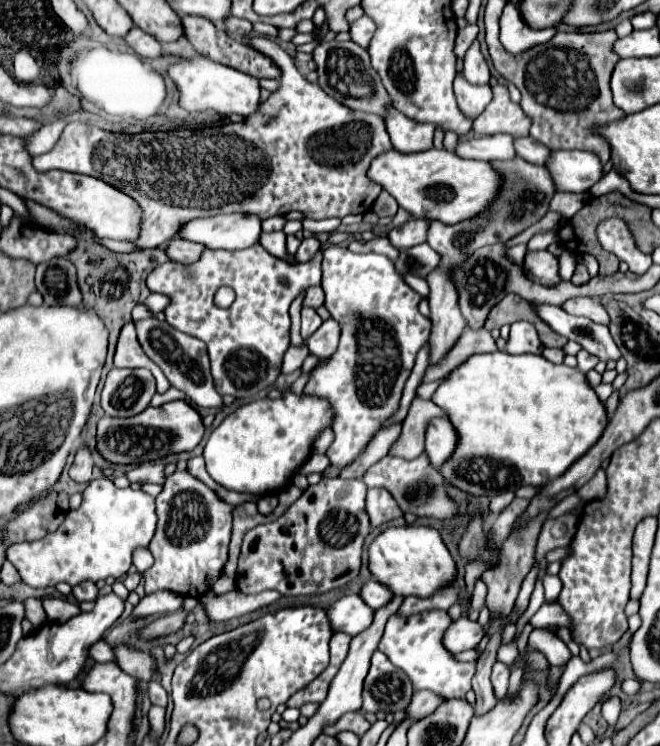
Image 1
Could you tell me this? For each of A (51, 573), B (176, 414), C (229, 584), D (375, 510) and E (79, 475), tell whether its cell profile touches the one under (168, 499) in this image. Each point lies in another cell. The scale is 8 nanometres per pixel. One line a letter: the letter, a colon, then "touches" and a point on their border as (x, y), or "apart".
A: touches (156, 522)
B: apart
C: touches (215, 580)
D: apart
E: apart

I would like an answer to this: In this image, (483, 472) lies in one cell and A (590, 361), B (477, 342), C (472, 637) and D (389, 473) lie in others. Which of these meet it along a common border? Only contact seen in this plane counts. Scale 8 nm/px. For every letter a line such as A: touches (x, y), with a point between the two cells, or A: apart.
A: touches (580, 371)
B: touches (469, 356)
C: apart
D: touches (442, 477)

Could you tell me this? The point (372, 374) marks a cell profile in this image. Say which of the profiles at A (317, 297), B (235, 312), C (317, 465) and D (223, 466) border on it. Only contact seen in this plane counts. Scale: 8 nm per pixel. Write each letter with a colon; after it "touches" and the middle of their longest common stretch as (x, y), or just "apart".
A: touches (324, 294)
B: touches (321, 268)
C: touches (328, 458)
D: touches (327, 403)

